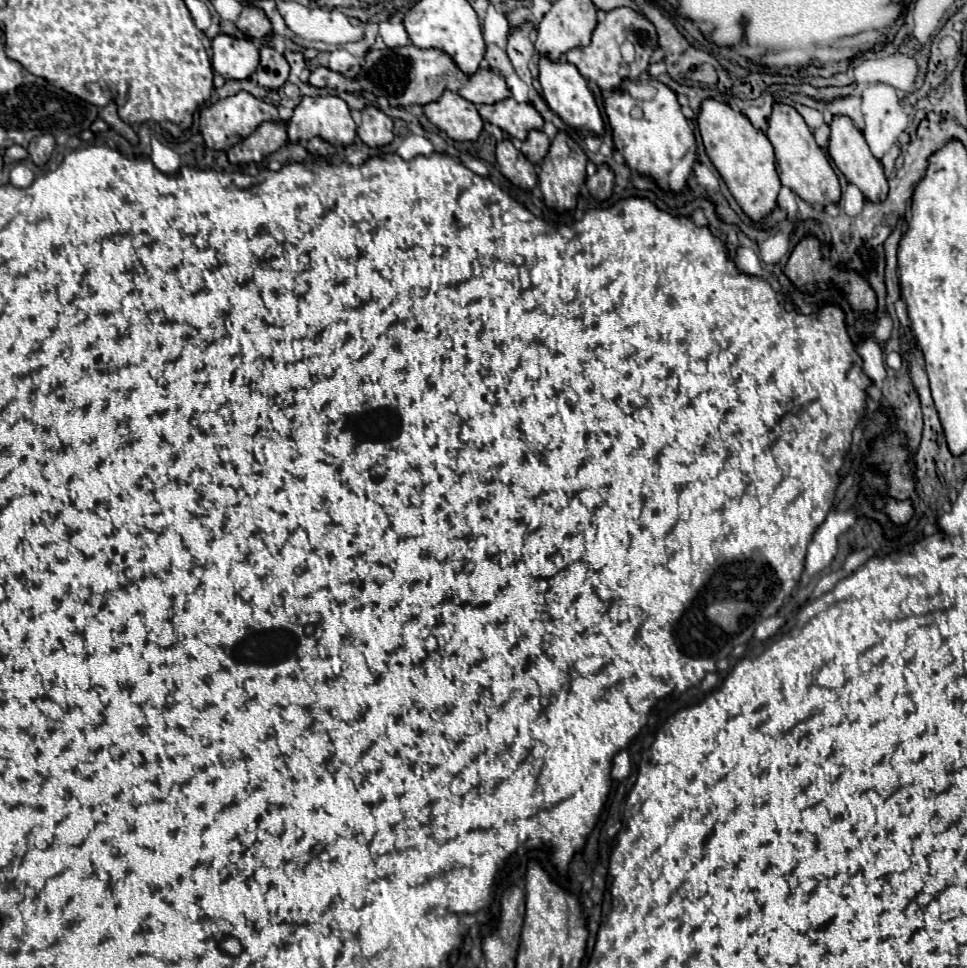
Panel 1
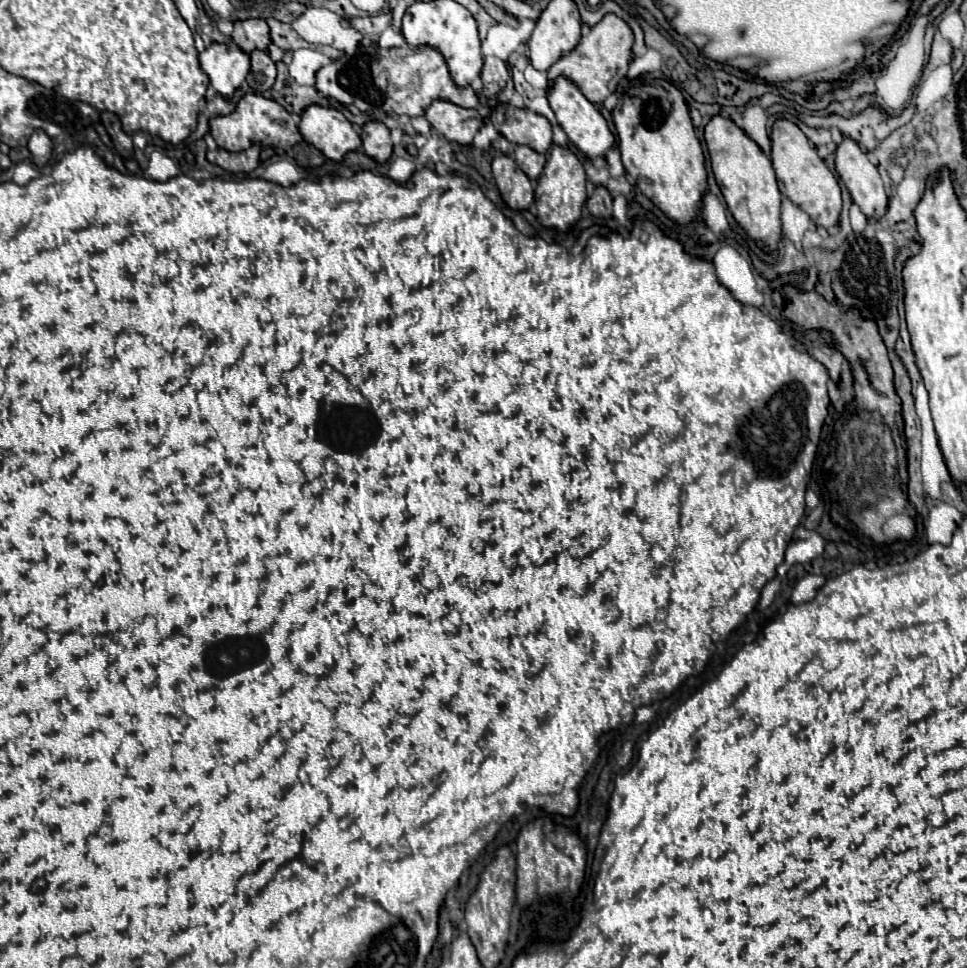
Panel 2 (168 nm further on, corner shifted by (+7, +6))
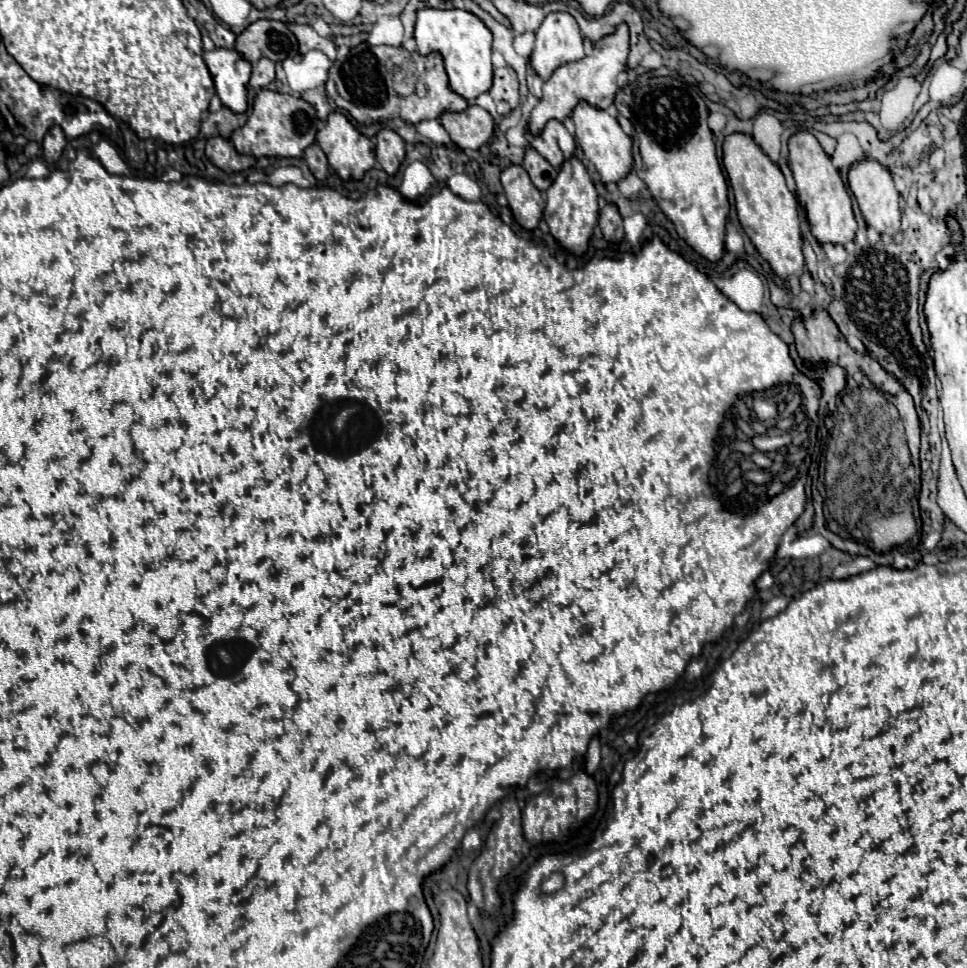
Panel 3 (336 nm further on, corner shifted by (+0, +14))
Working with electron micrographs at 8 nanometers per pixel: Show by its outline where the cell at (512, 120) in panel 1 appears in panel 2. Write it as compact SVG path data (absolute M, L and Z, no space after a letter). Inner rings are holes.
M507 105L505 117L511 119L511 127L499 127L499 131L507 141L513 145L527 145L543 155L549 151L553 145L553 129L543 115Z

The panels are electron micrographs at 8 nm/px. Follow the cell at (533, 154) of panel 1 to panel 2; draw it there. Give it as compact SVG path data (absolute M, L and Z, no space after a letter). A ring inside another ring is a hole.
M517 145L515 147L515 153L513 153L513 161L517 163L517 167L531 179L531 181L537 181L543 167L545 167L545 155L539 155L539 153L533 153L529 147L525 145Z

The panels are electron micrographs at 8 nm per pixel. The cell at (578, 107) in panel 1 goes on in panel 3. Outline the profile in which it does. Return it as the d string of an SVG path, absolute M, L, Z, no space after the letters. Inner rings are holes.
M578 101L578 105L572 111L572 121L576 125L576 141L594 163L596 171L600 173L604 183L616 183L618 179L626 177L626 173L632 169L632 141L630 137L620 129L616 117L608 115L604 109L596 109L594 105L588 105L586 101Z

